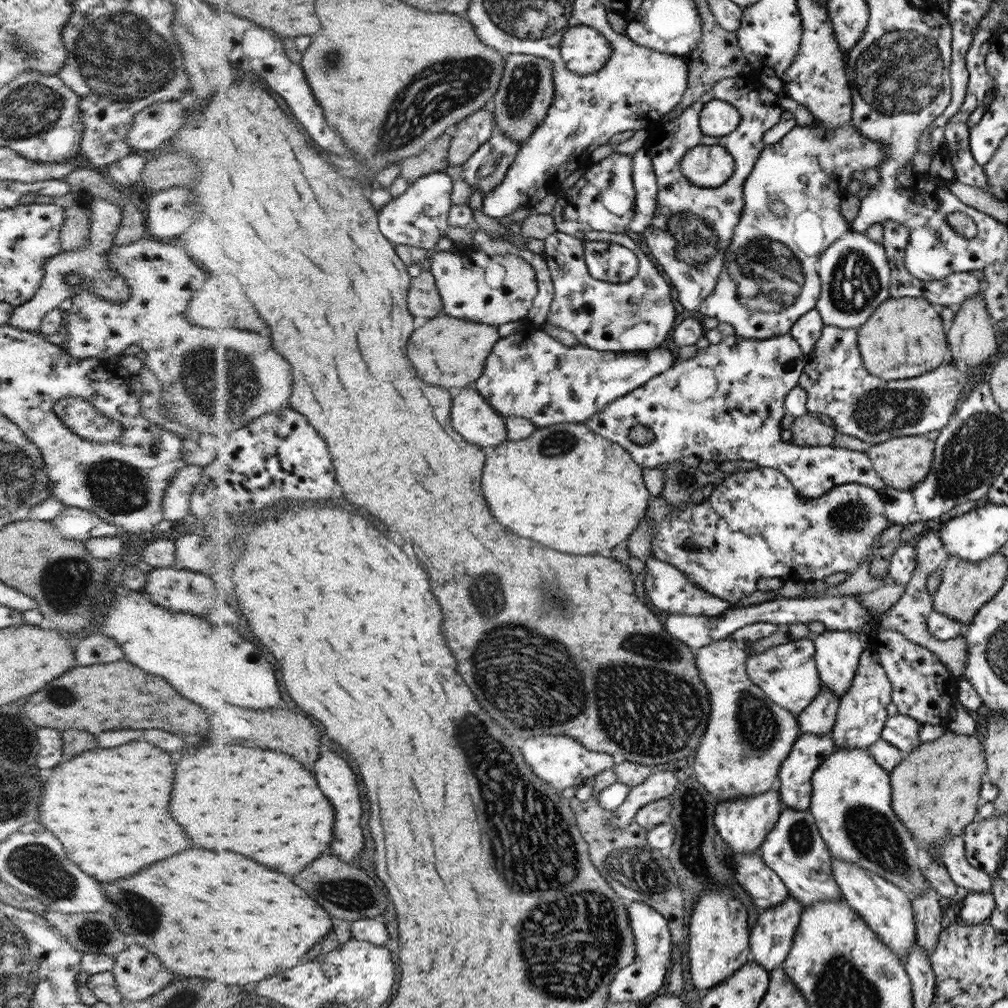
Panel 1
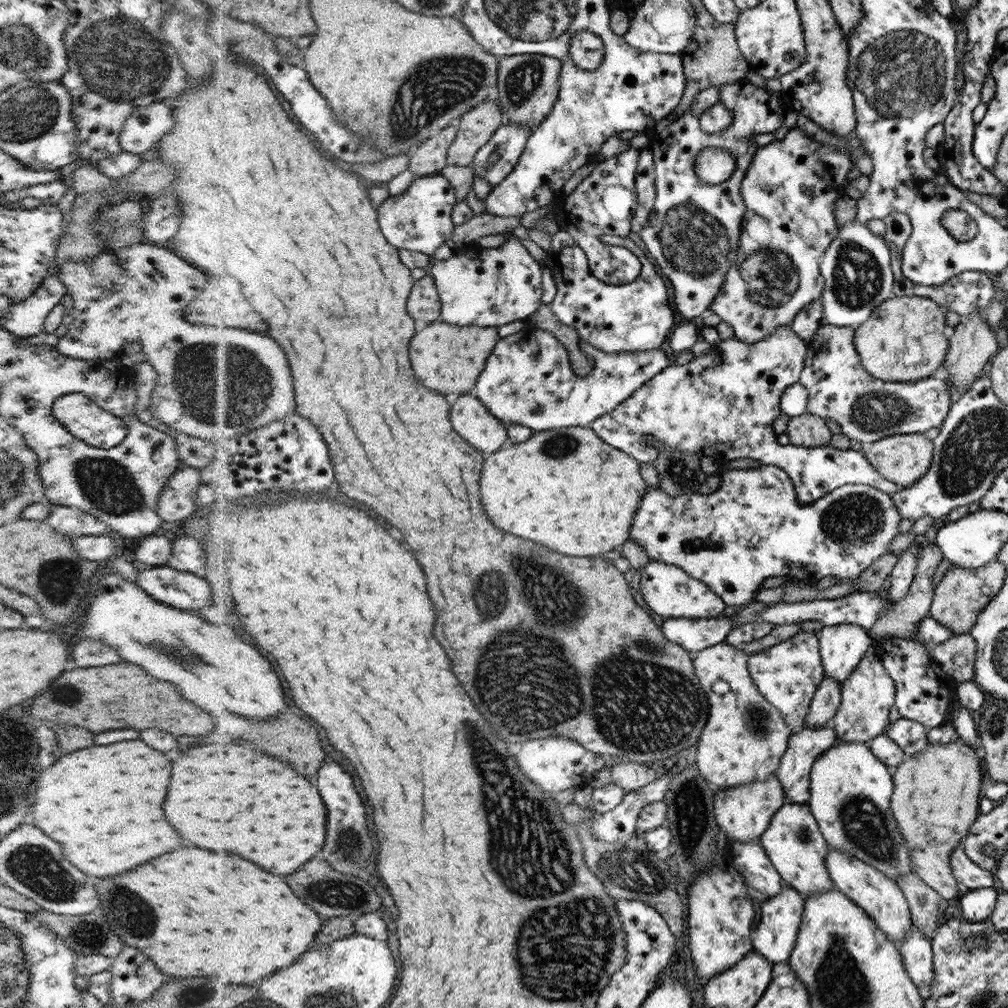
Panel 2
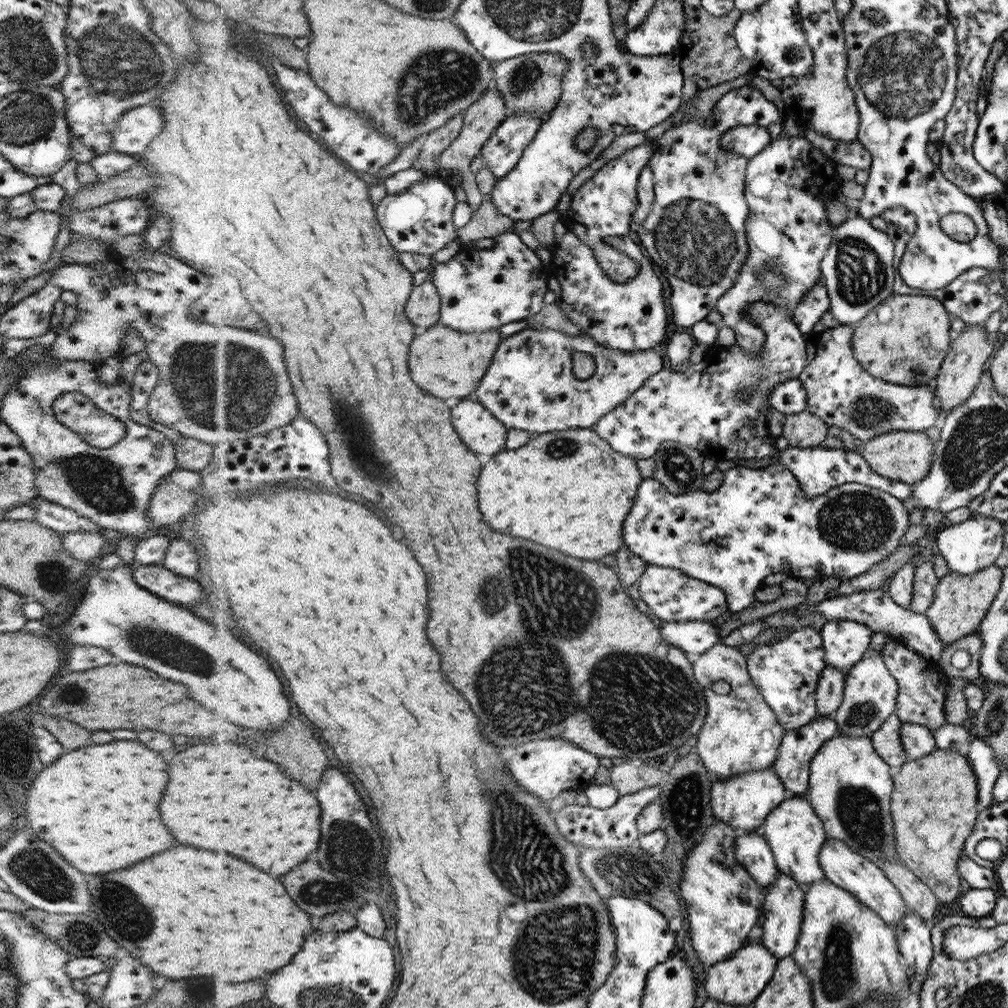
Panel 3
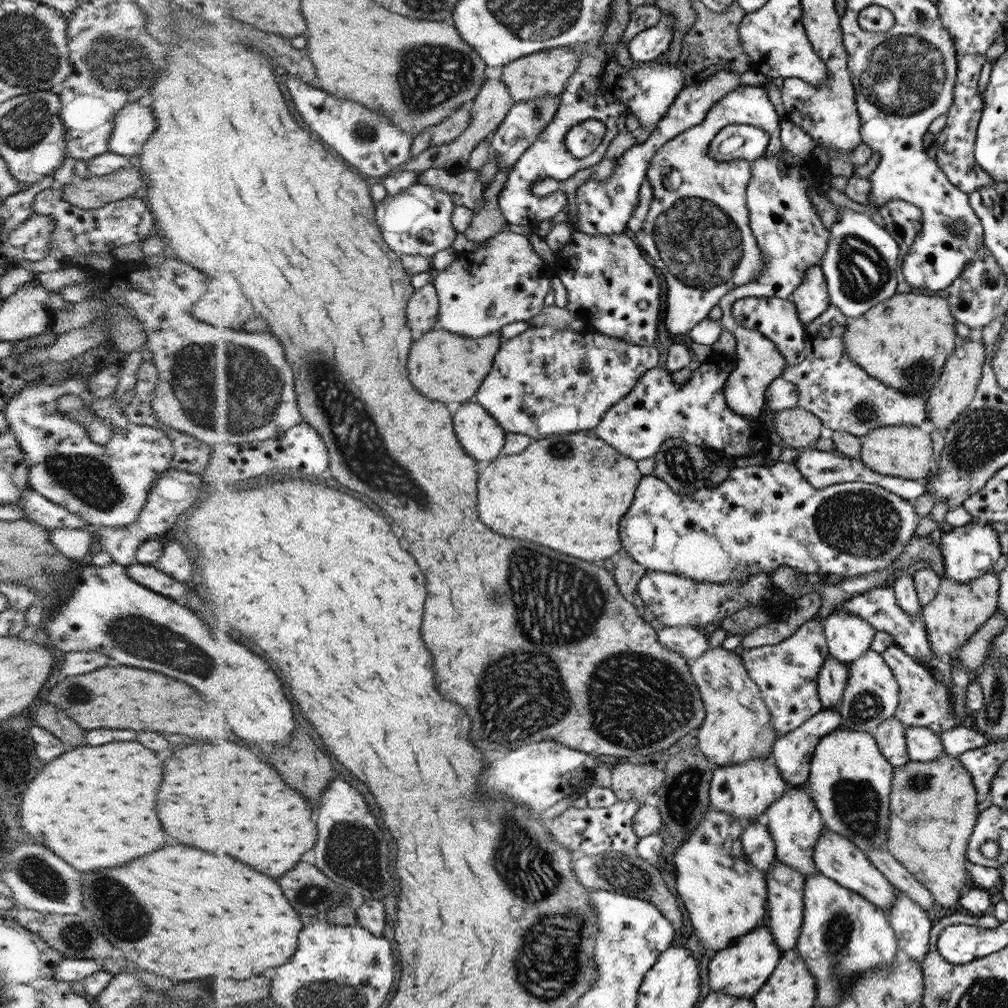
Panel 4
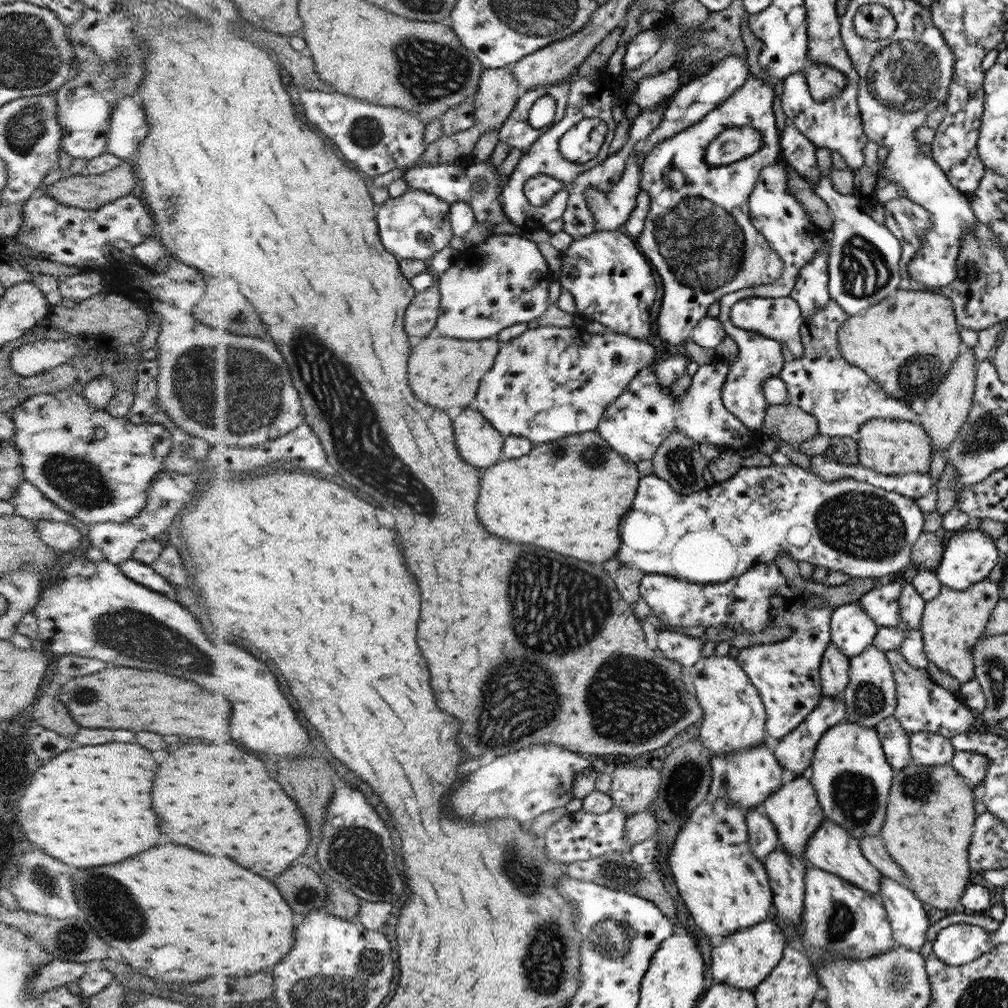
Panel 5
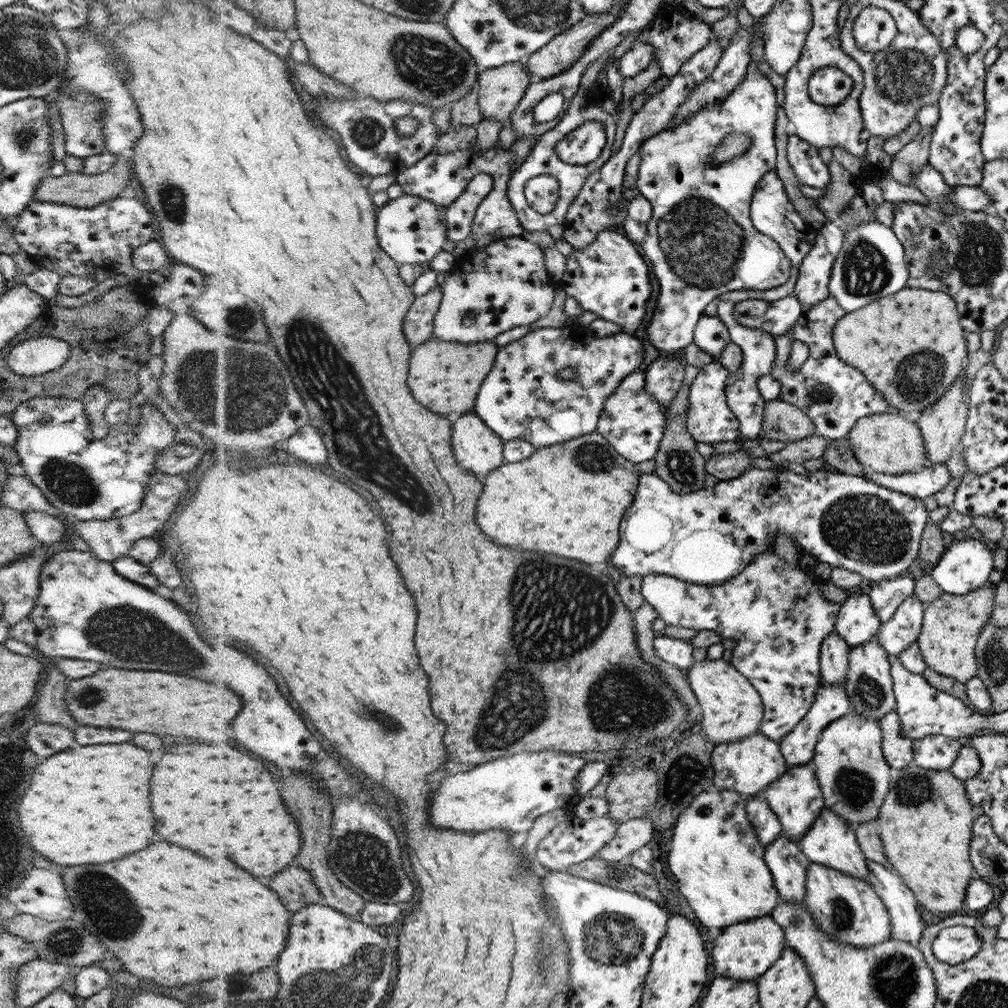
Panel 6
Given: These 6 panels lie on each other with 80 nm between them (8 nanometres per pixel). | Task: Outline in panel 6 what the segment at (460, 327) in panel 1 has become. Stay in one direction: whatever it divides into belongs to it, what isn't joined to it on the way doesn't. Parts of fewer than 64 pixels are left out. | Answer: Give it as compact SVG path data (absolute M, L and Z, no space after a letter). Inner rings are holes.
M430 340L420 346L412 358L412 392L422 404L428 404L434 412L448 415L457 412L461 416L472 412L479 389L483 387L487 374L495 364L499 346L494 341L484 343L454 343Z

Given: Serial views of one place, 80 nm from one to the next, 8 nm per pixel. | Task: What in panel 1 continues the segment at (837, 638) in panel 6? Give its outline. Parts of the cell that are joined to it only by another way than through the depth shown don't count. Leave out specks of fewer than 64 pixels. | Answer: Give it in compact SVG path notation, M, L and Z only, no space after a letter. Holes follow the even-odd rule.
M822 687L814 702L797 718L800 734L832 732L839 704L840 697L831 688Z

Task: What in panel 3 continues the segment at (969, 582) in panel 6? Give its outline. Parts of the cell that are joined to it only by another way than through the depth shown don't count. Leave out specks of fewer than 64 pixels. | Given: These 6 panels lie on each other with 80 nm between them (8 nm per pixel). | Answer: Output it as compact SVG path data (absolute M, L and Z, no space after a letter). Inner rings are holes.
M971 516L968 520L960 524L945 523L938 528L936 537L939 554L949 565L949 572L956 574L973 574L983 571L985 568L995 564L996 558L1002 552L1006 534L1003 527L1003 521L989 516Z

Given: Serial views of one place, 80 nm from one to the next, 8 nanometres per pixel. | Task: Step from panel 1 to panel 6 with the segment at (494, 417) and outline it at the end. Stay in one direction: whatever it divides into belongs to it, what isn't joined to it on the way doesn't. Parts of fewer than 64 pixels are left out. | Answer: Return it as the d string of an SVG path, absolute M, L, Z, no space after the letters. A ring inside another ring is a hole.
M473 412L462 415L454 424L454 445L459 463L469 472L486 479L502 466L502 437Z

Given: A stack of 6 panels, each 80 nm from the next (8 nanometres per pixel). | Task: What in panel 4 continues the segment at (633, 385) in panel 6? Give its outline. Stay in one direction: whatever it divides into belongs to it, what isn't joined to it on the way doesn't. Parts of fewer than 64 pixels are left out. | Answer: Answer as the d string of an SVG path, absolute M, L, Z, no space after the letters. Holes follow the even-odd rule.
M712 354L691 374L686 385L676 385L666 369L651 368L636 384L635 390L608 410L593 430L612 448L636 462L653 458L659 453L659 447L674 437L698 445L706 453L714 450L733 460L737 457L766 456L770 446L769 434L762 432L762 424L756 422L756 418L736 413L727 404L727 384L735 370L736 358Z

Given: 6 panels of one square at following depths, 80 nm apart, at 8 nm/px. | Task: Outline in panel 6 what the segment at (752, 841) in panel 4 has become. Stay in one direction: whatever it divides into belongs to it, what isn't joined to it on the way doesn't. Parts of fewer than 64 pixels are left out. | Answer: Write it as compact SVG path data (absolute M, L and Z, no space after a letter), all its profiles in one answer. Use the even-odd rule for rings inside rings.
M762 796L747 800L747 817L750 818L751 825L759 836L764 848L768 848L770 842L774 842L782 833L782 826L766 800Z

